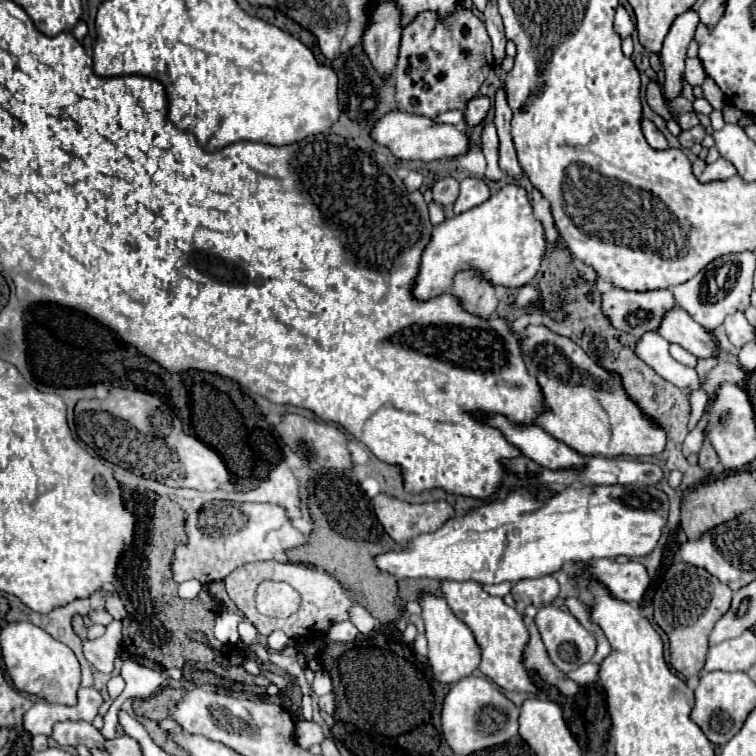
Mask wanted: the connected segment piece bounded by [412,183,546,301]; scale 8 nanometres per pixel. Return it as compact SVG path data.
M510 183L494 193L482 205L454 215L432 229L432 237L422 251L420 269L412 285L412 297L418 301L434 299L448 293L458 271L476 271L490 285L522 287L540 271L540 261L546 251L542 223L534 217L528 205L524 187Z

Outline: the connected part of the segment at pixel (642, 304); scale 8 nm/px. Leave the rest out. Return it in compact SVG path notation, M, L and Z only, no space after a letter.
M608 289L602 293L602 315L612 327L640 337L646 331L654 331L662 313L674 307L674 297L668 289L630 293L624 289Z

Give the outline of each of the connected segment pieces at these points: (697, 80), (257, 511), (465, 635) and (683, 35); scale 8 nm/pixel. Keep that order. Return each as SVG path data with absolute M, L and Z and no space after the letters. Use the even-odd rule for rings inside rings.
M686 59L686 67L684 67L684 79L690 85L702 85L706 79L706 73L702 69L702 63L698 59Z
M212 501L200 511L186 515L186 537L186 543L176 545L174 559L170 563L172 579L176 583L198 579L200 583L208 585L224 579L238 565L274 559L280 549L286 551L306 543L306 537L290 525L282 507L236 501Z
M422 591L418 603L422 607L422 619L426 627L428 665L432 667L434 677L442 683L454 683L462 677L468 677L478 667L478 661L480 661L480 649L478 649L478 643L474 641L472 631L458 617L454 617L444 597Z
M694 9L678 15L664 39L664 47L660 51L662 67L664 67L664 93L666 97L680 95L682 83L682 65L686 59L688 43L694 39L694 29L698 25L698 13Z

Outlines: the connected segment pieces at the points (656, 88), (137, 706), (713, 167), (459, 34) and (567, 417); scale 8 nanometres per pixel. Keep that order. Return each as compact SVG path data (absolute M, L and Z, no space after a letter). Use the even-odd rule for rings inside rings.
M650 83L648 89L646 89L646 99L648 99L648 105L652 107L652 111L656 111L662 119L672 119L672 113L670 113L670 107L666 105L666 99L662 95L662 89L658 83Z
M168 687L162 693L158 693L158 695L150 697L150 699L134 701L134 711L138 715L142 715L142 717L162 721L170 713L170 701L178 701L178 697L182 697L182 691L174 691L174 689Z
M718 159L710 165L706 165L704 173L698 177L700 183L710 183L710 181L718 181L718 179L730 179L736 175L734 165L730 165L730 161L726 159Z
M462 3L448 19L440 19L432 11L424 11L414 23L402 29L400 57L394 71L396 105L406 113L424 117L462 109L466 99L478 95L478 89L492 67L492 45L480 17L464 9Z
M528 325L524 333L520 335L520 353L524 357L526 369L530 375L538 379L538 385L544 395L544 407L546 411L536 417L536 423L556 437L558 441L566 443L570 449L578 451L580 455L606 455L606 457L616 457L616 455L658 455L662 453L666 445L666 435L656 427L656 423L648 417L642 415L638 405L622 393L622 381L602 369L594 359L590 359L580 345L570 341L568 337L556 335L546 327L534 327Z

